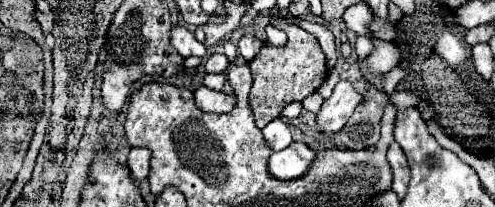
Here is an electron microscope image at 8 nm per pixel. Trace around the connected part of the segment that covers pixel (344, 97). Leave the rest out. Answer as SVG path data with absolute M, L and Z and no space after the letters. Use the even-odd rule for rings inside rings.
M340 80L328 100L324 100L320 112L316 114L318 130L340 132L356 106L360 104L360 94L344 80Z

